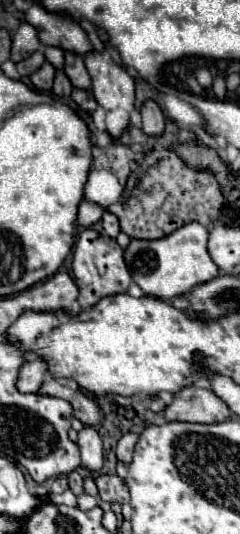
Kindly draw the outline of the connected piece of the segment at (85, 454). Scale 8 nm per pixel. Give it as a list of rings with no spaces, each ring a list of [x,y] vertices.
[[[85,426],[81,432],[79,432],[79,440],[77,440],[77,446],[81,450],[81,458],[83,458],[83,466],[87,470],[99,470],[103,466],[103,442],[97,434],[95,428],[91,426]]]

